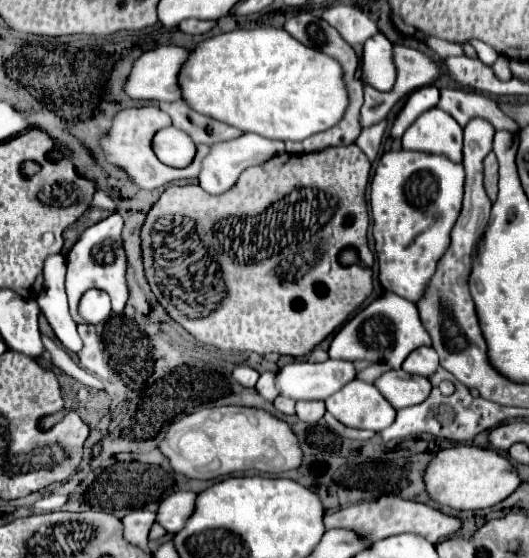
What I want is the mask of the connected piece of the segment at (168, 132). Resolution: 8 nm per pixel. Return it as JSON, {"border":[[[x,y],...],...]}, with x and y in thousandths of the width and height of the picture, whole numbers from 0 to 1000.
{"border":[[[310,228],[287,249],[291,278],[318,299],[352,299],[371,274],[367,253],[333,228]]]}

